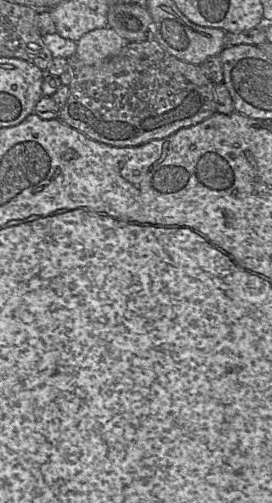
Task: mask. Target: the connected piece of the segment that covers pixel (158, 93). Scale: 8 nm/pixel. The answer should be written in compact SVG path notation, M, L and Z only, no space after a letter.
M154 39L129 42L117 55L96 65L86 65L76 55L67 61L70 95L60 107L58 118L95 141L116 147L139 146L200 123L216 112L214 84L199 65L177 59Z

